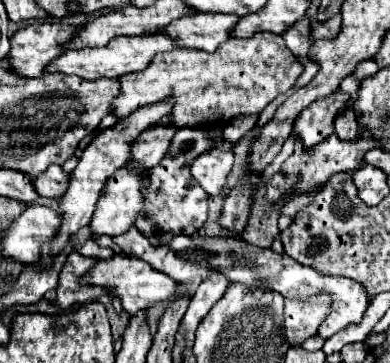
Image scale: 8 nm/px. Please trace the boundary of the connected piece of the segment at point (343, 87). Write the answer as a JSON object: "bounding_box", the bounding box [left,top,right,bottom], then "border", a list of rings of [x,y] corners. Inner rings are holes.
{"bounding_box":[339,76,359,105],"border":[[[348,76],[341,82],[339,90],[341,90],[341,92],[347,92],[347,94],[351,94],[352,100],[349,100],[348,105],[352,105],[352,103],[357,99],[359,80],[357,80],[357,78],[353,78],[353,76]]]}

